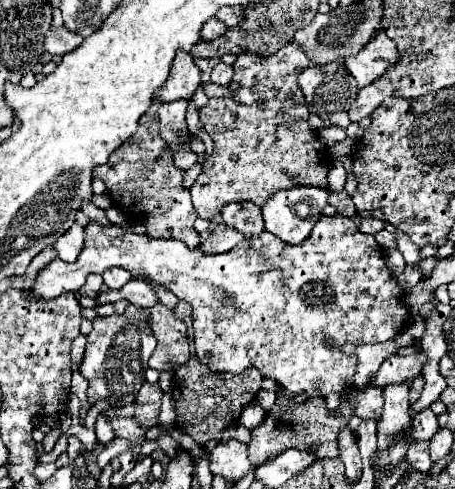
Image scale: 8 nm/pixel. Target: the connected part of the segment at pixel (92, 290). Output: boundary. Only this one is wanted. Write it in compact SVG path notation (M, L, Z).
M90 275L88 279L86 279L86 283L84 283L84 287L80 289L80 293L82 295L88 295L88 297L94 297L94 295L98 295L100 293L100 287L102 287L102 275Z

